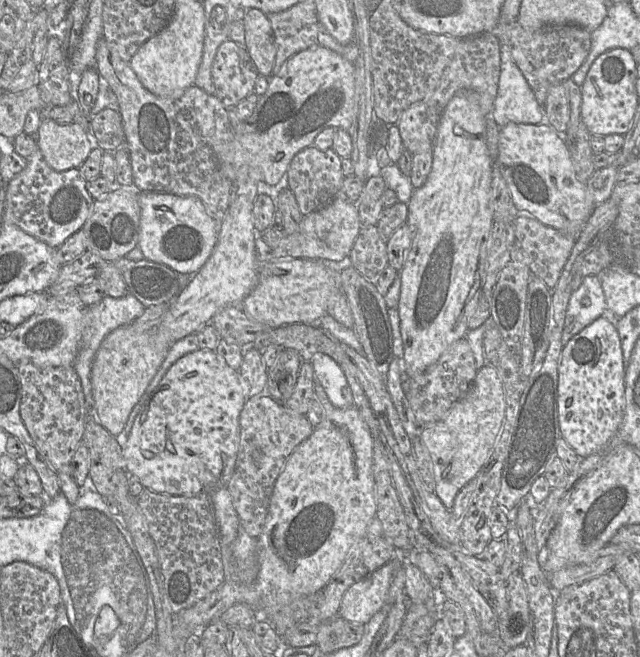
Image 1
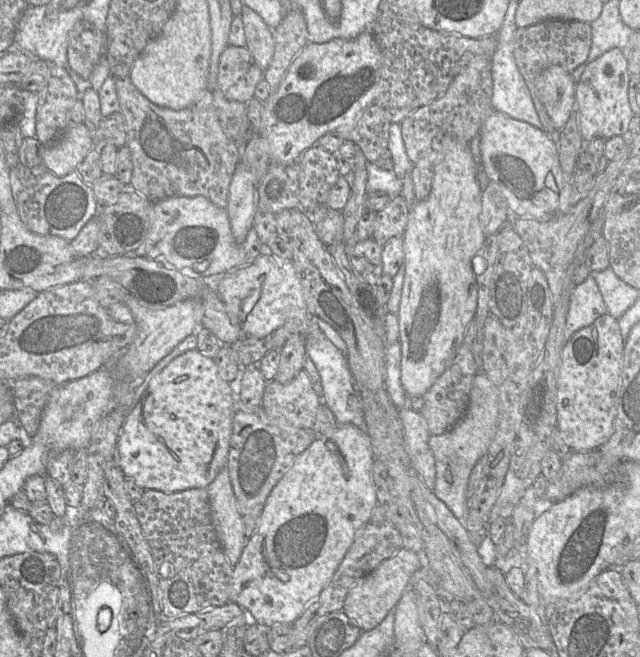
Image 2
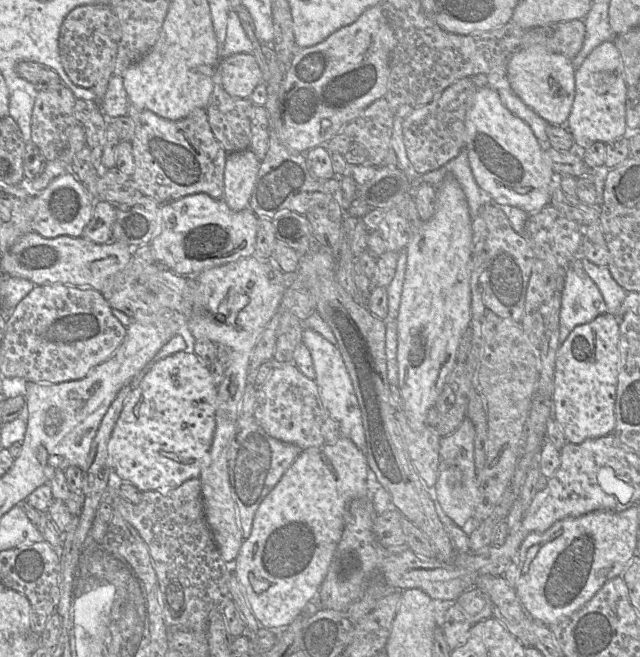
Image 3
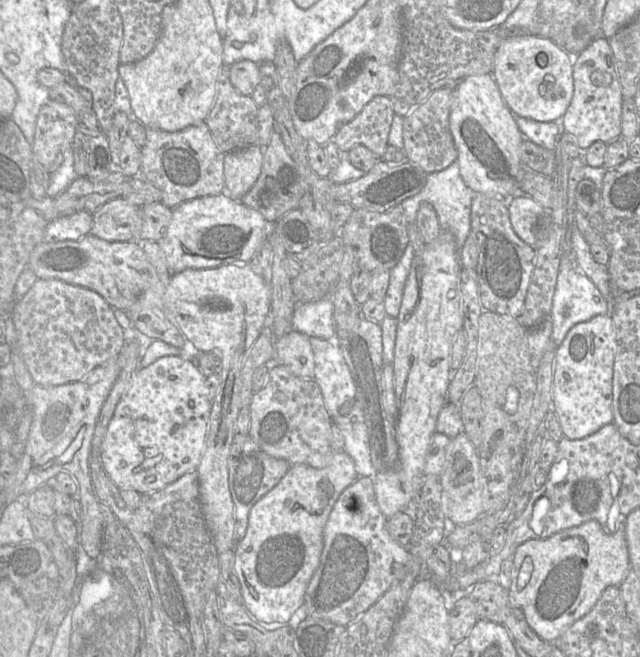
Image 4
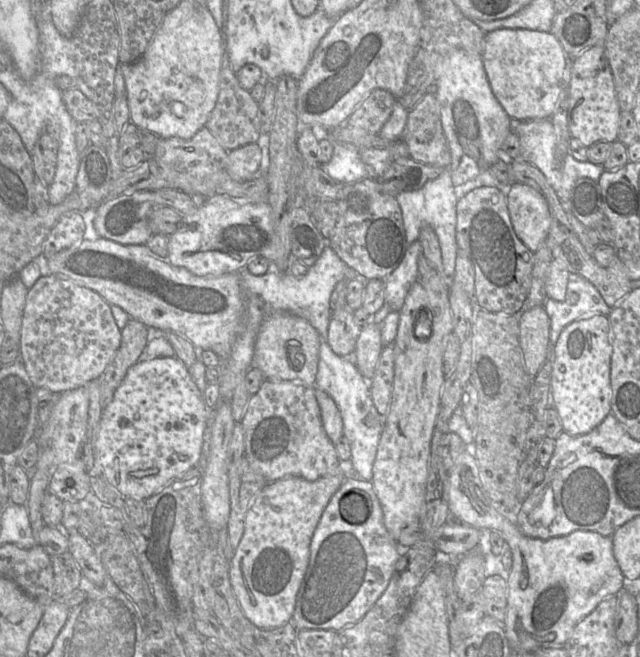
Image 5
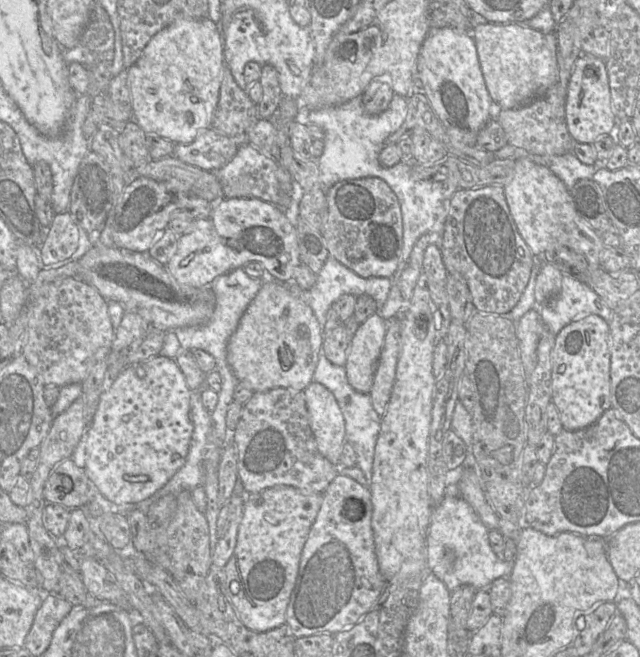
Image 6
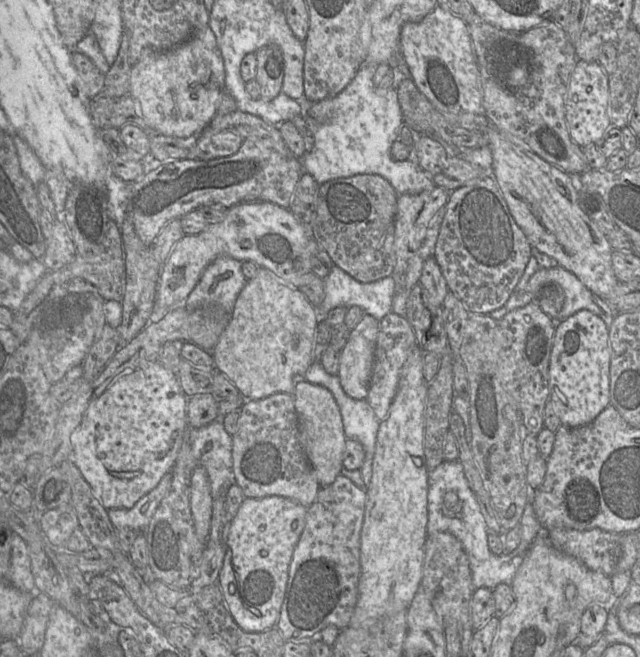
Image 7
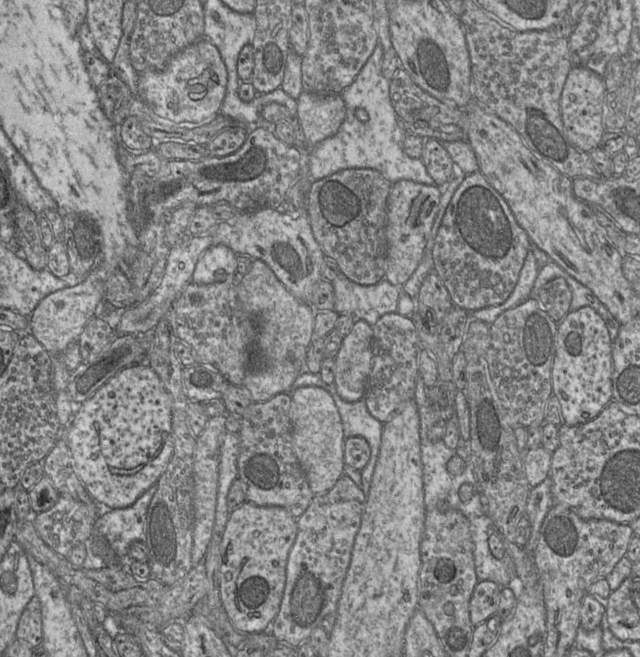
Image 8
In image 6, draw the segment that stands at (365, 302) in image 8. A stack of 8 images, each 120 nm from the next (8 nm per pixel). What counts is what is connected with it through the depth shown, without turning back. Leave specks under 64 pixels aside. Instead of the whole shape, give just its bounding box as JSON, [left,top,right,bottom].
[285,255,392,328]

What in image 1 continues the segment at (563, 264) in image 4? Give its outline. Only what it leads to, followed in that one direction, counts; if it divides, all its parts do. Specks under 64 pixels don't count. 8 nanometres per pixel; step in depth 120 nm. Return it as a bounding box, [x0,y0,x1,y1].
[561,276,607,346]

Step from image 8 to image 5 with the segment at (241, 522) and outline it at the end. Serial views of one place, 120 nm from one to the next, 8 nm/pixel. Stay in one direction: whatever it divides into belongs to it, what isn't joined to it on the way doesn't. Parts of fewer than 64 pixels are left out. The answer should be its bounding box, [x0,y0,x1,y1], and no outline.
[229,462,345,628]

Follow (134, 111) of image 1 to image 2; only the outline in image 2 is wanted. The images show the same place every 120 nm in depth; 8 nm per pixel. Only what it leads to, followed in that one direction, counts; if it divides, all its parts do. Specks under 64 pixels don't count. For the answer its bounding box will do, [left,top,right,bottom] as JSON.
[115,76,240,209]

